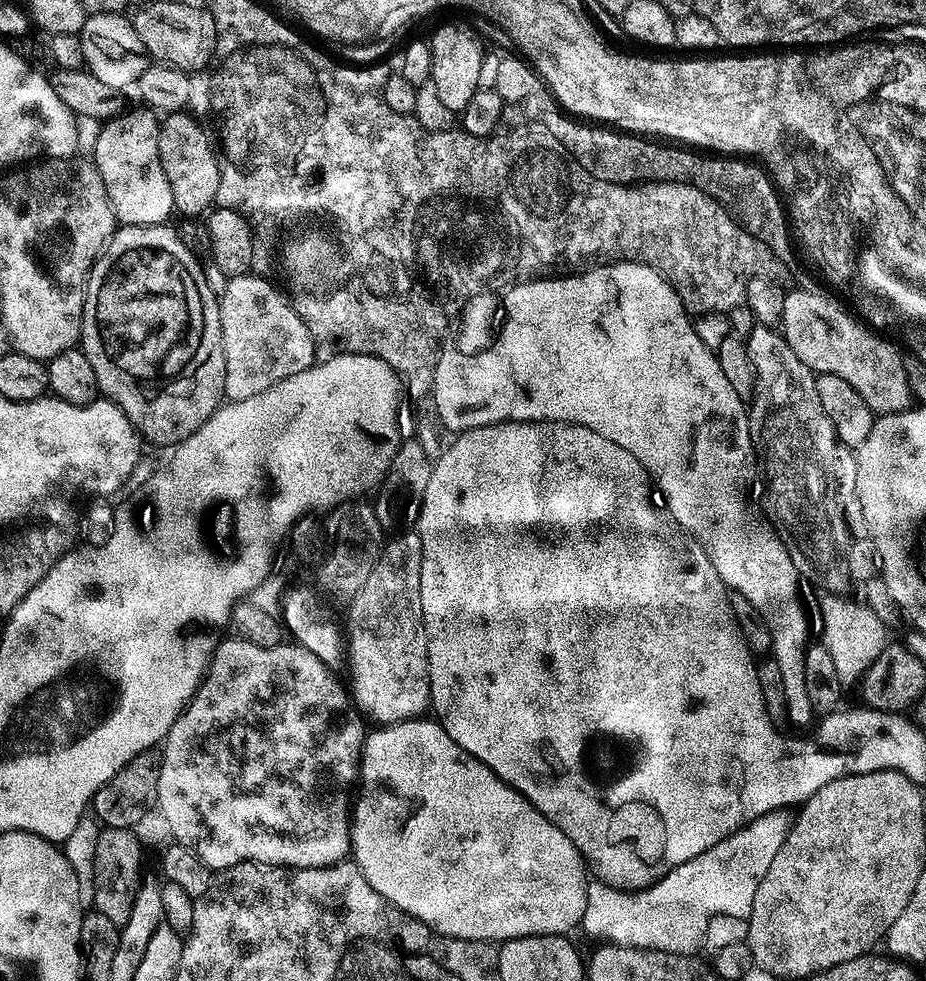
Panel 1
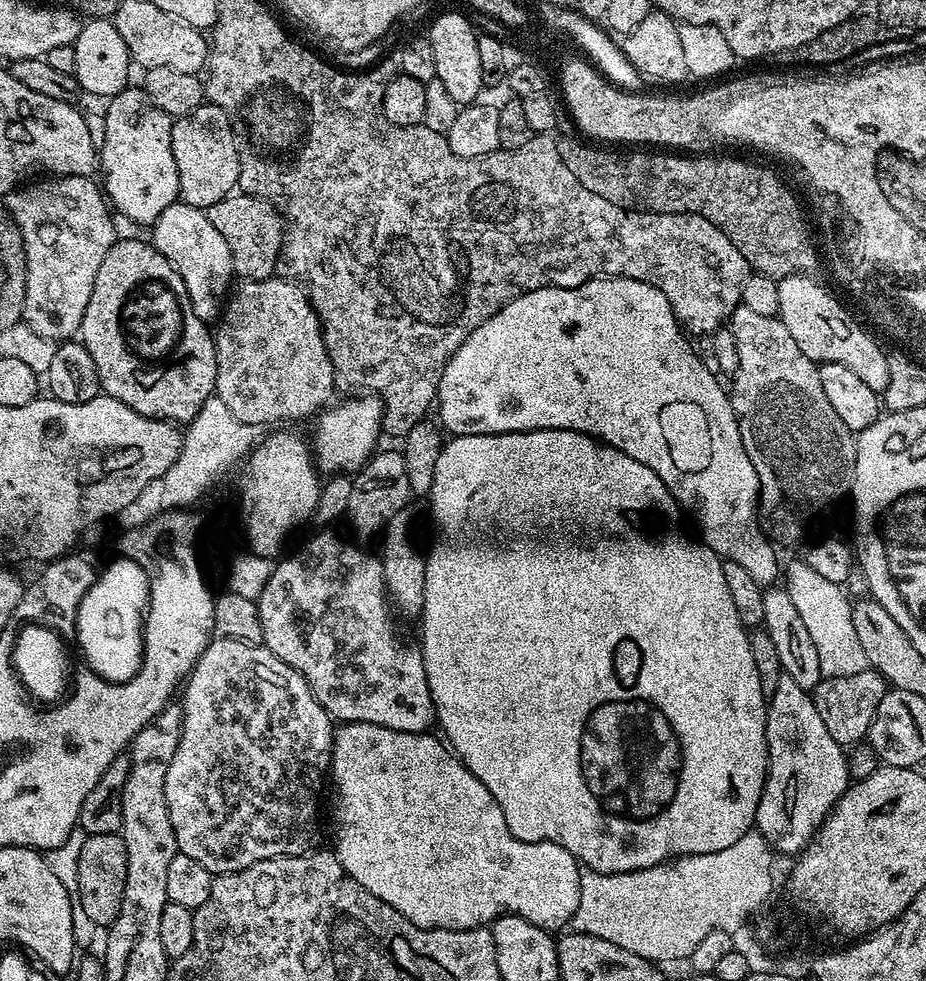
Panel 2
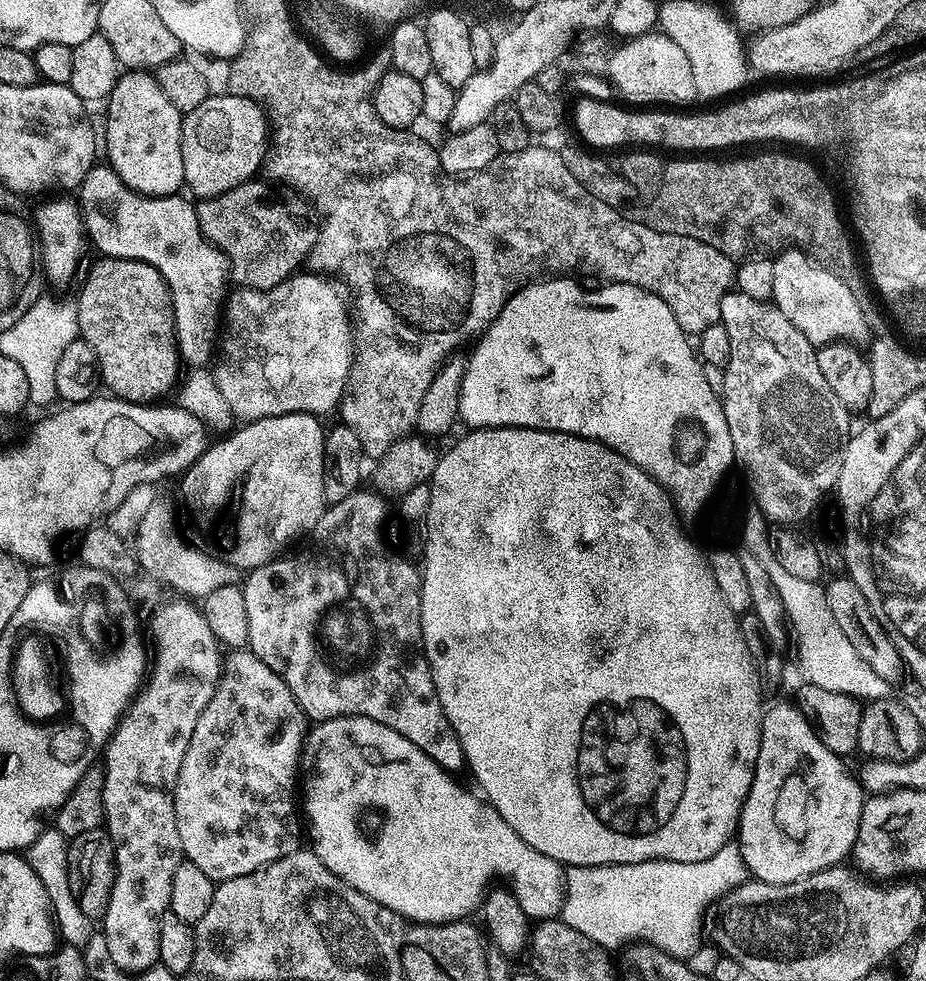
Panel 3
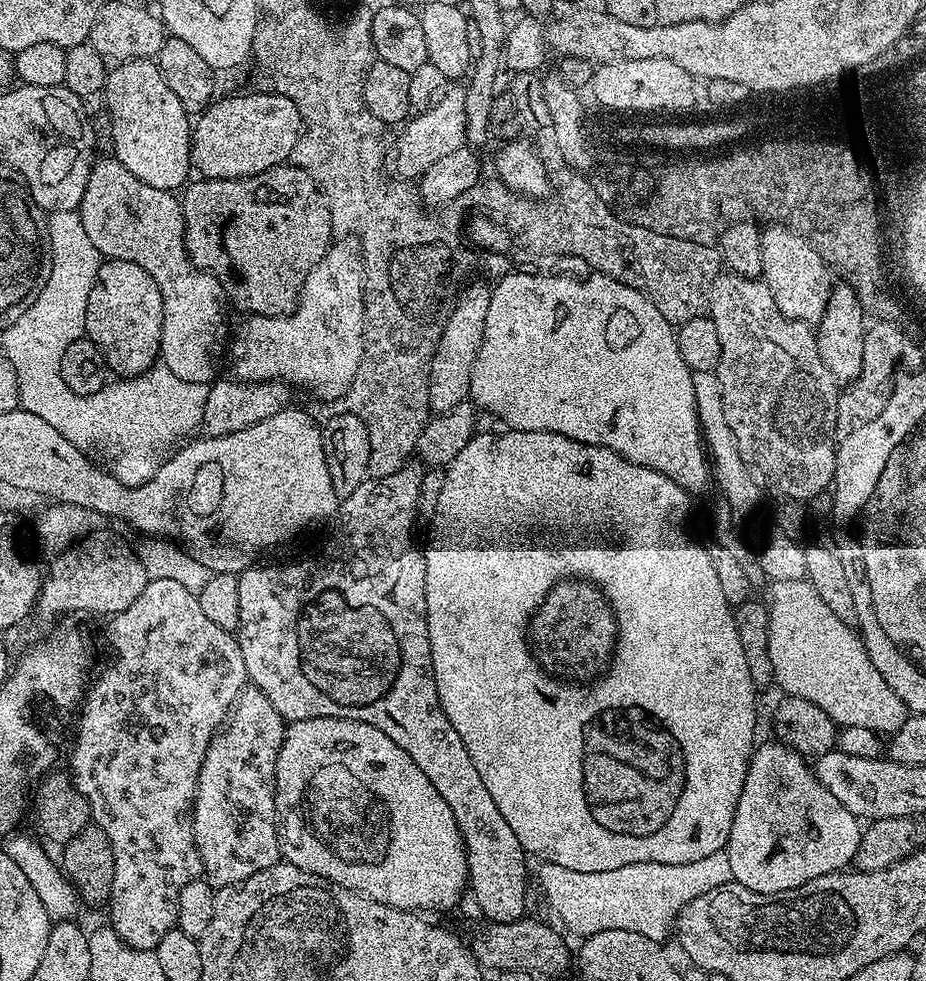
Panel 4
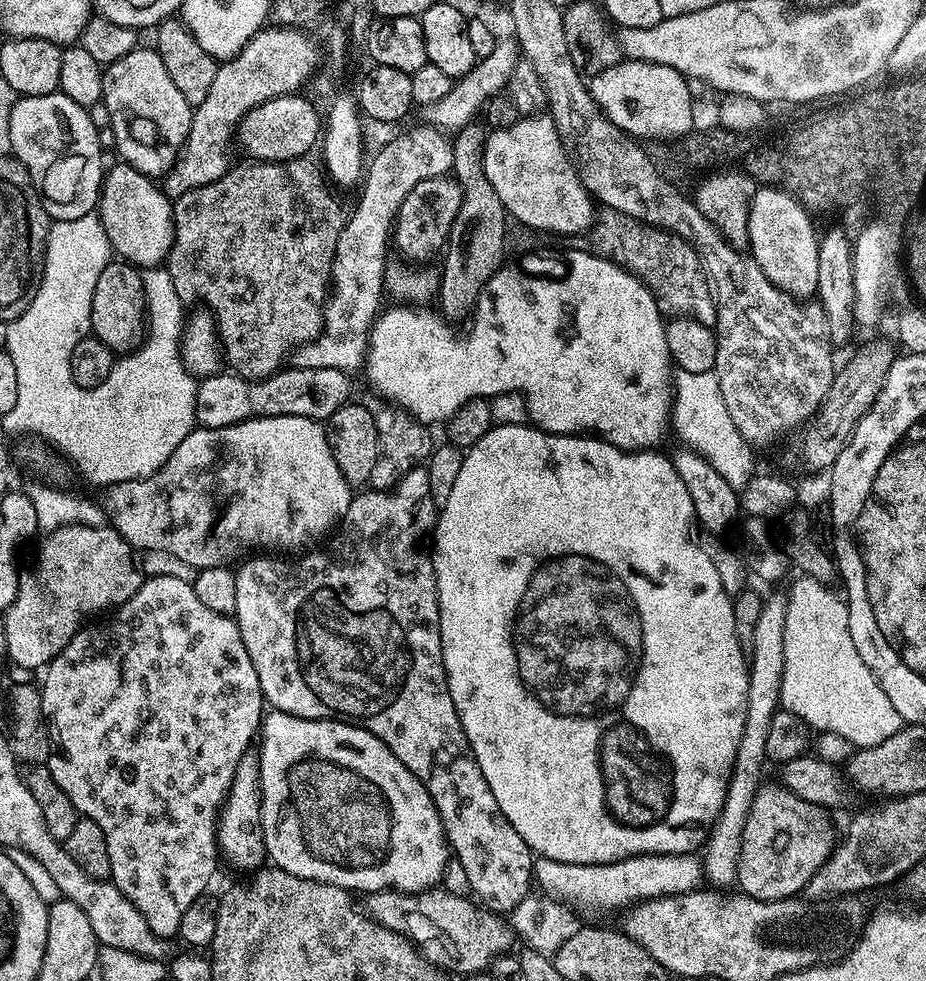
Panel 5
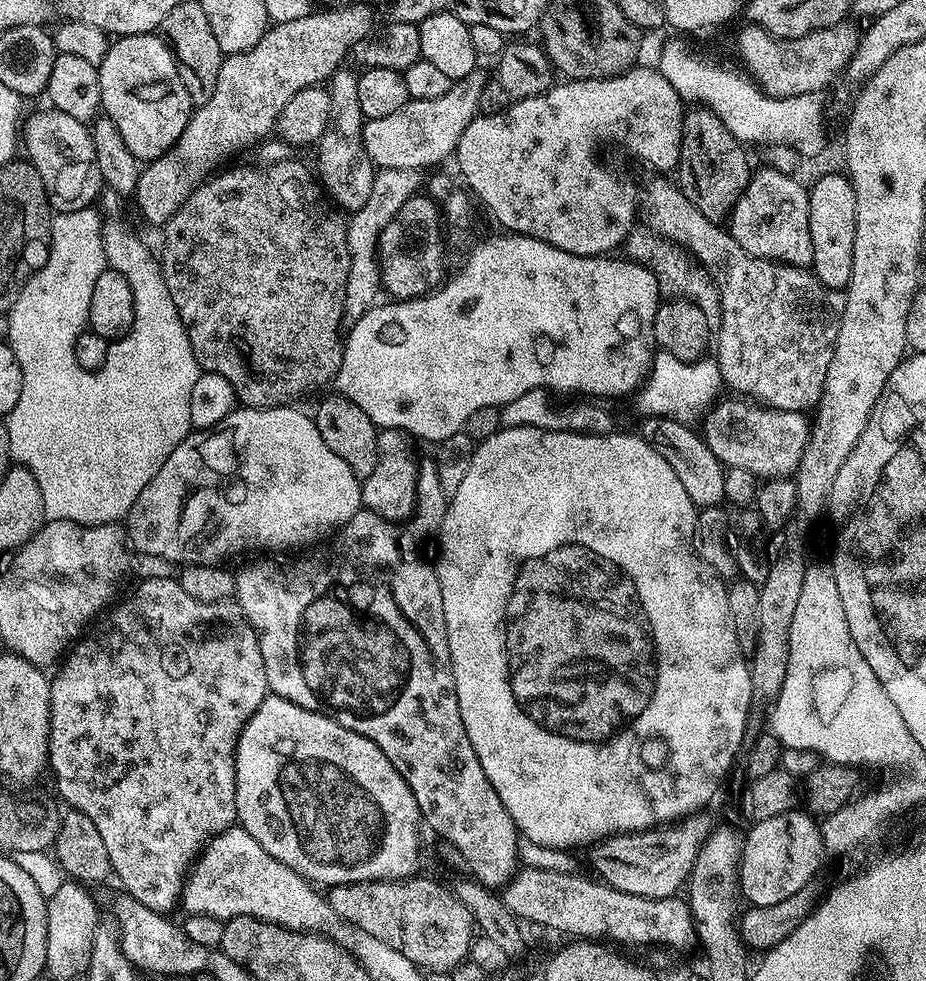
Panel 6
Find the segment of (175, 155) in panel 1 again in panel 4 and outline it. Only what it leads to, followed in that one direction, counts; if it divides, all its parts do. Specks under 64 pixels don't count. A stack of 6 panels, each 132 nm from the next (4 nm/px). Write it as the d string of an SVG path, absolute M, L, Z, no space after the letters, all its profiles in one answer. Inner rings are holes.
M271 90L259 91L252 92L249 96L217 99L195 117L192 128L192 167L203 179L246 178L262 174L262 170L270 170L291 157L304 131L304 117L290 98L280 96Z

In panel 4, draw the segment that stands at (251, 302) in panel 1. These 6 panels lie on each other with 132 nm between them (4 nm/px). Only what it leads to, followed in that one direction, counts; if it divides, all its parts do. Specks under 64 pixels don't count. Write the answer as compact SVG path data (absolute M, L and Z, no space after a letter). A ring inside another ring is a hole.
M336 242L328 249L328 253L322 258L322 262L318 262L318 266L314 266L314 270L310 270L310 274L306 278L306 282L300 287L300 298L296 302L296 308L287 316L254 316L249 315L248 320L236 332L236 345L231 345L230 356L236 361L232 364L231 375L241 382L257 384L263 380L283 380L289 386L301 384L304 388L309 388L316 396L321 396L324 400L336 400L345 395L351 388L354 378L358 374L358 366L362 362L362 354L364 353L364 305L366 303L366 269L364 267L364 257L359 251L356 252L351 248L351 243Z

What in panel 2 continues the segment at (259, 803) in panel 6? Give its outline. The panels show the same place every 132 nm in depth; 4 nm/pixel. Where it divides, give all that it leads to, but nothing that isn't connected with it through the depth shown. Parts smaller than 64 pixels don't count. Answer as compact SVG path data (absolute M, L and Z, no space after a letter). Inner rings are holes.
M348 722L337 727L332 742L332 767L330 780L336 783L336 848L334 854L344 867L344 875L349 876L354 882L358 882L374 898L394 906L410 922L414 922L420 928L479 928L491 925L497 916L511 914L521 916L531 924L540 928L557 930L563 924L567 925L578 906L578 894L580 893L581 865L562 846L558 846L549 840L534 842L522 842L510 834L506 826L506 818L502 818L502 806L494 802L494 794L482 786L478 778L460 761L460 757L452 751L451 747L443 739L435 740L428 732L399 732L383 728L377 724L365 724L363 722Z

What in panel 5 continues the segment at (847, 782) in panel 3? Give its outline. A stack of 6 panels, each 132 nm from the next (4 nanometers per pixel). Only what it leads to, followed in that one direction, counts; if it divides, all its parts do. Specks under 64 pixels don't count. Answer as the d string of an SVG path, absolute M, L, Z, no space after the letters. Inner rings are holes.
M761 787L754 798L746 818L746 830L742 834L742 854L738 862L736 884L743 895L752 896L755 900L786 899L787 896L800 893L838 843L838 833L832 829L832 820L821 805L806 802L787 789L776 788Z

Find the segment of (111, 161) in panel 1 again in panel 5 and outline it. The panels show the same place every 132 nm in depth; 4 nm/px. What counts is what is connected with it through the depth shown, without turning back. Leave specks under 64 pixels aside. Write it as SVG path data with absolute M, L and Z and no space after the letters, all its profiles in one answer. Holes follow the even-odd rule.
M138 46L130 54L118 58L114 63L103 69L104 73L104 95L102 97L103 107L108 107L110 127L116 139L115 151L120 151L119 159L129 164L142 175L151 178L163 177L172 168L172 164L180 157L180 149L183 148L190 122L194 111L193 105L182 98L178 86L166 74L166 66L162 66L162 58L157 54L155 47Z

